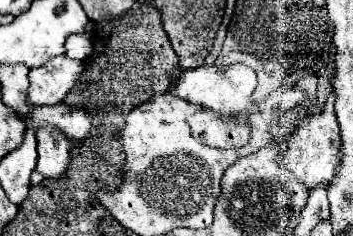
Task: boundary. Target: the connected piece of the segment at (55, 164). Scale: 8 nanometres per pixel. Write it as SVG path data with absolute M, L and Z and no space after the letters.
M43 128L37 136L37 172L43 174L43 178L53 178L59 180L69 170L71 164L71 154L69 154L69 144L67 140L59 140L55 136L59 132L57 128Z

